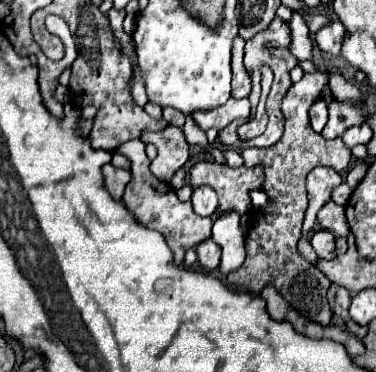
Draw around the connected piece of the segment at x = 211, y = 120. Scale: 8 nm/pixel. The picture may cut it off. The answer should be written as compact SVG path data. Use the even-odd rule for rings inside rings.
M231 98L227 100L227 104L215 108L215 112L195 112L193 120L197 122L197 126L201 130L209 130L209 128L225 128L231 120L235 118L249 118L249 100L243 98L243 100L237 100L237 98Z

